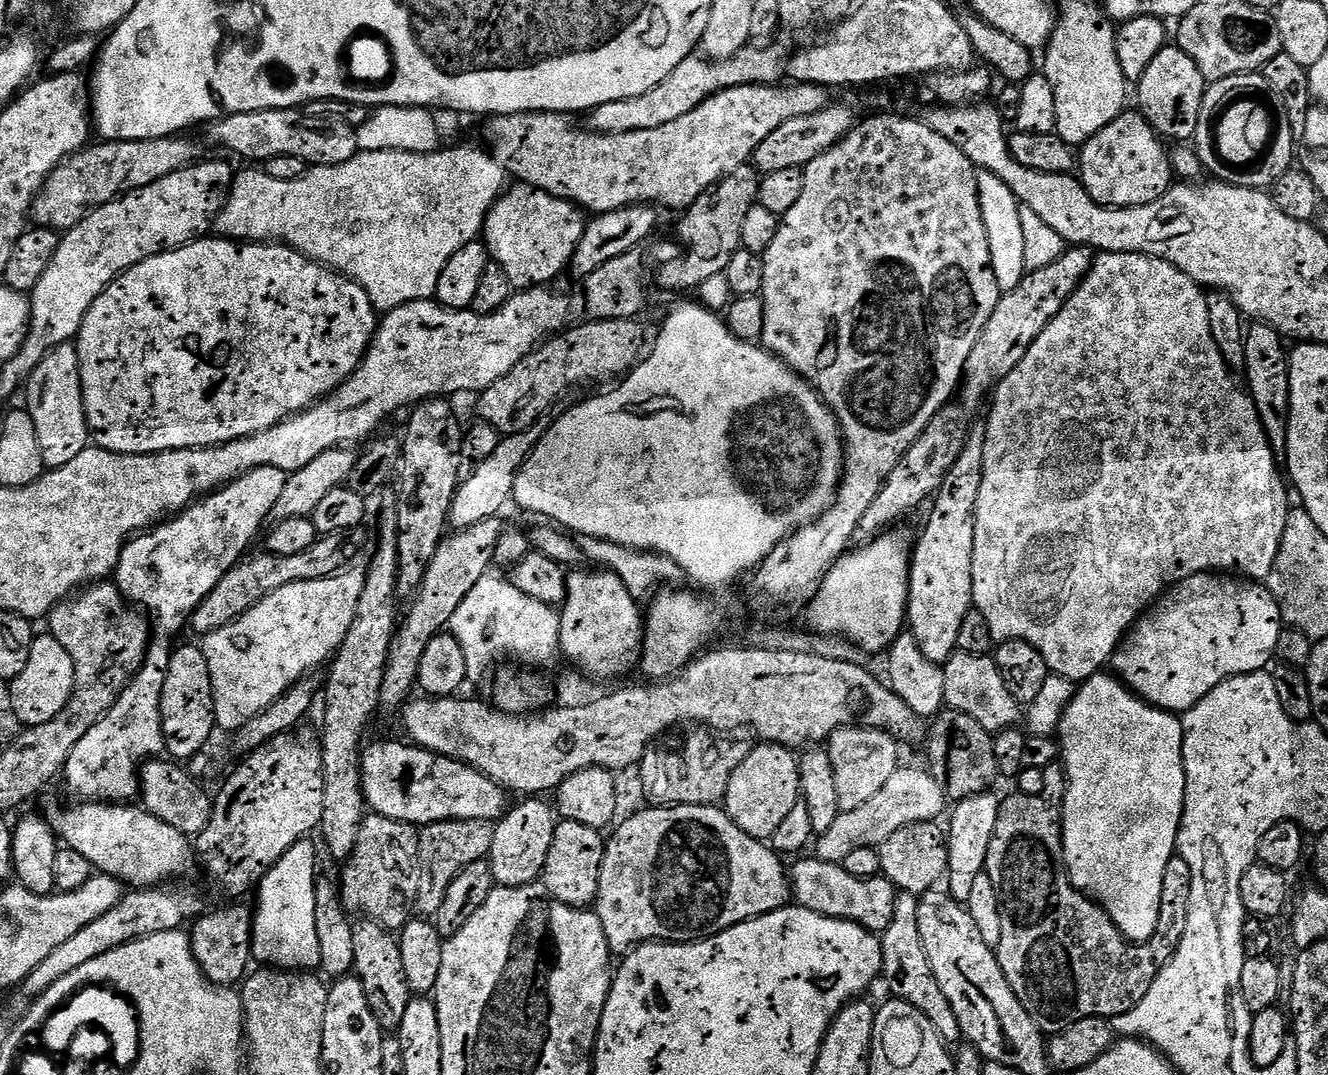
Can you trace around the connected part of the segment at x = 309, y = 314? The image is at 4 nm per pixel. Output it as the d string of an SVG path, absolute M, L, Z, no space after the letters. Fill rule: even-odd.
M223 238L212 239L195 240L193 244L154 254L154 258L138 262L138 266L121 274L96 299L94 306L90 306L74 343L82 374L86 422L95 447L118 454L150 454L187 448L212 448L216 444L241 440L262 430L270 430L270 426L281 424L287 416L305 412L325 396L330 396L334 389L342 387L352 377L354 370L358 370L358 366L364 361L364 355L372 344L372 337L376 335L378 313L362 286L325 265L317 264L315 260L286 244L237 243Z

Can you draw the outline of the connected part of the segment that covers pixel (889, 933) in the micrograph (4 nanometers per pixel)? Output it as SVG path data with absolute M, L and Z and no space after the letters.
M900 892L894 902L894 918L890 918L890 926L880 936L882 946L882 984L889 988L891 995L897 1000L910 1002L934 1026L941 1040L949 1046L961 1043L962 1037L958 1018L946 1002L946 994L942 994L942 986L938 986L938 978L934 978L934 970L930 966L930 958L926 958L926 946L922 946L922 934L918 934L918 898L909 892Z

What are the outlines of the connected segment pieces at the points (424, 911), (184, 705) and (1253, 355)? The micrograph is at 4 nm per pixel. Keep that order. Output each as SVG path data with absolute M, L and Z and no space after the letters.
M443 820L423 825L419 833L422 878L418 878L414 908L421 917L432 918L438 910L442 910L442 901L446 899L446 890L450 890L450 882L454 882L454 878L458 878L470 862L487 857L494 842L494 824L491 820Z
M188 644L185 648L177 647L170 658L170 666L166 670L166 686L162 686L162 702L160 717L162 718L162 734L164 735L164 752L173 761L188 762L193 756L199 756L205 751L212 732L217 731L216 715L214 714L214 694L210 666L206 662L203 647Z
M1252 322L1247 325L1244 334L1246 358L1243 371L1248 372L1246 387L1252 395L1252 401L1260 415L1268 440L1272 448L1278 453L1284 452L1288 441L1288 415L1290 414L1290 370L1288 369L1289 349L1286 347L1285 337L1280 331L1271 328L1263 322Z

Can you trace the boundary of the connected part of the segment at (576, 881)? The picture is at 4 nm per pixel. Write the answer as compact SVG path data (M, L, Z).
M560 820L554 830L550 854L546 854L546 866L542 877L544 889L558 902L571 908L587 909L595 905L605 843L601 829L582 826L582 822Z

